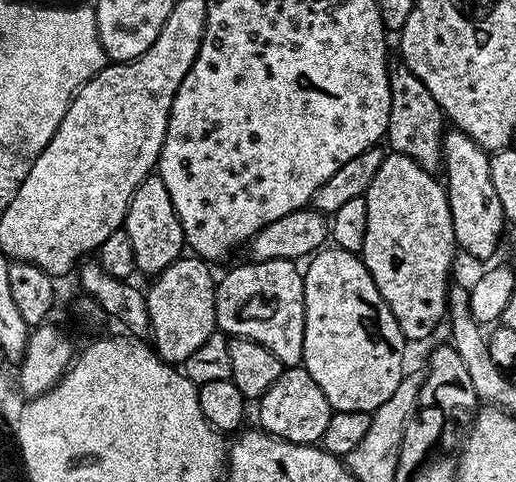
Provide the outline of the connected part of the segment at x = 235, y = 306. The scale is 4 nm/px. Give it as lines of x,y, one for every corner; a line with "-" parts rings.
272,259
271,261
251,260
250,265
238,265
235,269
230,269
226,274
221,274
220,280
217,282
214,294
216,295
216,319
218,320
217,328
221,332
230,337
243,337
244,339
252,339
256,343
260,343
264,347
268,347
268,351
272,351
272,355
276,355
276,359
280,359
283,366
298,367
302,365
302,348
304,347
304,319
306,318
306,300
304,299
304,276
303,270
299,268
293,261
285,261
284,259

